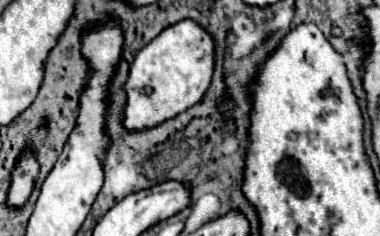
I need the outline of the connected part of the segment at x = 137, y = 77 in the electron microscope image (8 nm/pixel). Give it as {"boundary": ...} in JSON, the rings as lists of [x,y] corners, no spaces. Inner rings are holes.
{"boundary":[[[185,19],[161,31],[161,35],[145,45],[131,63],[129,77],[123,85],[127,95],[123,127],[131,133],[153,129],[195,105],[207,91],[213,75],[213,49],[215,43],[195,21]],[[145,89],[151,91],[147,93]]]}

